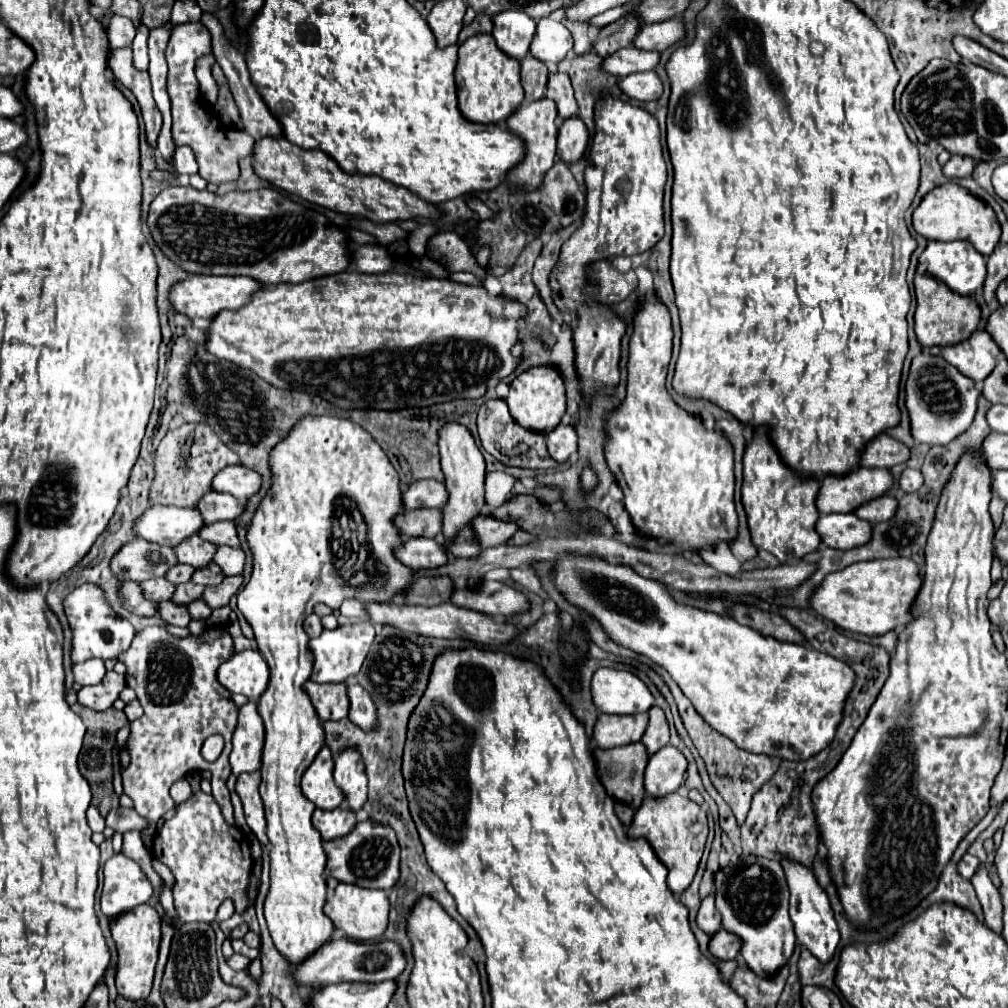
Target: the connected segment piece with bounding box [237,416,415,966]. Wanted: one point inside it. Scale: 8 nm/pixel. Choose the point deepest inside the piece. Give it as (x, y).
(325, 532)

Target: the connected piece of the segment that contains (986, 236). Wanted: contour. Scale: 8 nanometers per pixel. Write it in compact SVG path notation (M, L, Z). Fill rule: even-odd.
M953 182L941 184L925 194L919 208L913 212L913 228L927 240L967 240L983 256L989 256L989 252L993 252L1001 236L1001 226L993 208Z

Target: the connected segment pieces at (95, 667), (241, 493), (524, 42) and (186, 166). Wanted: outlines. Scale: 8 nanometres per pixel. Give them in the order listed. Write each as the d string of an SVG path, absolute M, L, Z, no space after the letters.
M85 660L81 664L73 664L73 676L75 682L79 682L81 686L91 686L91 684L99 684L101 678L105 676L105 664L103 660Z
M245 466L223 468L213 478L213 490L233 494L237 500L245 500L245 502L249 500L249 496L255 496L261 490L261 484L263 484L261 474Z
M503 10L493 16L491 34L497 46L505 54L517 60L527 56L529 44L533 40L533 32L535 32L535 22L529 16L525 16L525 12L521 10Z
M177 146L175 150L175 170L179 174L197 174L197 160L195 160L195 154L189 146Z

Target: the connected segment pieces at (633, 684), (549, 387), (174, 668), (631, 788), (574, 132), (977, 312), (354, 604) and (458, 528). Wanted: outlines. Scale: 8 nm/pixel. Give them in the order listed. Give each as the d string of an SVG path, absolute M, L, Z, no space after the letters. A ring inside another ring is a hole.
M599 668L591 682L593 704L603 714L637 714L653 706L647 686L631 672Z
M537 366L529 368L527 372L519 374L511 384L509 384L509 394L505 398L509 412L513 420L533 432L539 434L549 434L563 418L565 414L565 388L563 388L563 378L561 374L551 368L551 366Z
M147 626L135 634L129 650L117 656L117 660L127 666L127 686L135 690L137 700L145 710L145 714L131 724L131 734L127 738L131 764L121 774L125 794L135 802L135 810L151 820L149 828L141 832L141 836L153 836L153 824L157 824L159 818L173 808L169 796L171 784L191 772L203 770L213 774L213 798L219 804L225 822L235 826L233 806L225 782L231 774L229 752L239 710L231 700L231 694L217 680L217 668L229 660L229 656L233 656L233 640L227 630L211 628L199 638L175 638L165 632L163 626ZM211 734L221 734L225 738L225 748L215 762L207 762L201 756L201 744Z
M641 742L613 750L593 750L597 778L611 798L637 810L643 802L643 772L647 768L647 748Z
M571 116L561 122L557 136L557 156L565 164L577 162L589 146L589 130L579 116Z
M915 276L915 334L923 346L949 346L959 344L969 338L981 320L981 308L973 296L962 296L957 292L949 292L941 280L933 280L931 276Z
M345 600L345 604L341 606L341 610L339 610L343 616L355 616L355 618L361 618L361 620L369 620L369 614L365 612L365 608L363 608L363 604L361 602L357 602L357 600Z
M453 422L447 424L441 430L441 440L439 440L439 452L441 452L441 468L445 472L445 486L449 492L449 504L443 508L443 536L445 536L445 546L455 558L477 558L481 554L479 540L473 536L475 532L471 530L471 520L479 516L485 508L485 460L471 436L471 432Z

